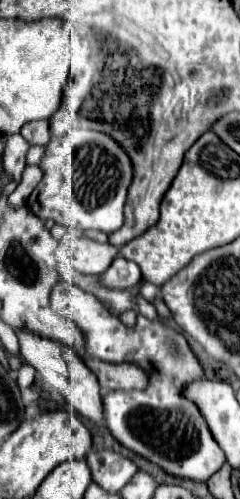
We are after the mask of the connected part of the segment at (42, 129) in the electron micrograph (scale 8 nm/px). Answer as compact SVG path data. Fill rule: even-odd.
M34 120L22 126L20 134L30 142L30 144L40 144L46 146L50 142L50 122L48 120Z

